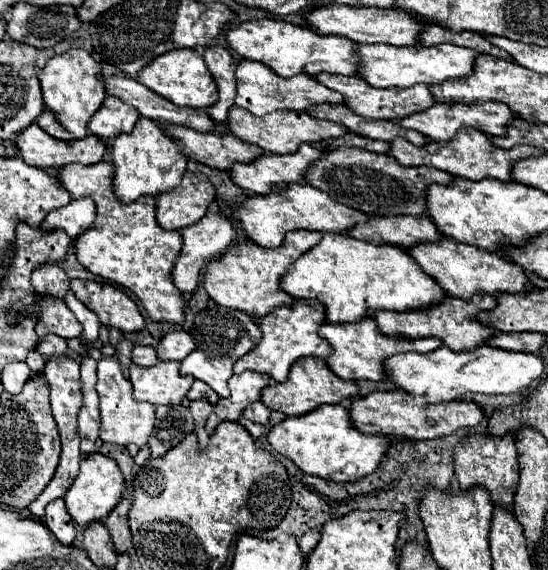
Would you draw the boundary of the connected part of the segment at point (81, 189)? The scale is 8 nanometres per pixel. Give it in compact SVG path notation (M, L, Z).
M97 162L91 166L67 164L59 170L57 180L71 198L91 198L97 208L95 222L75 240L77 260L93 274L107 278L127 290L131 290L155 322L183 322L185 300L171 282L171 268L181 250L181 234L159 228L155 220L155 198L143 196L131 204L121 204L111 190L113 166L109 162Z

